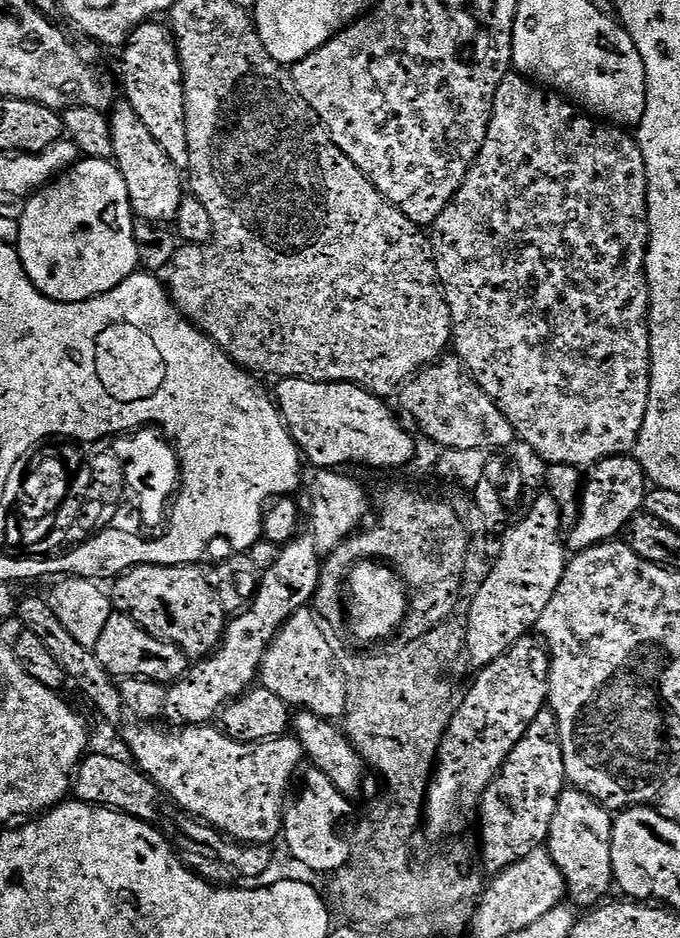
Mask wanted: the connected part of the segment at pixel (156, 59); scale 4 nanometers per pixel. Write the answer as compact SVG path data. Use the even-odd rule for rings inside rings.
M145 22L132 29L123 45L124 57L120 60L120 80L124 83L123 99L142 118L146 130L150 130L154 142L162 146L166 158L176 168L187 169L190 150L186 138L186 114L184 113L184 80L175 41L167 23Z

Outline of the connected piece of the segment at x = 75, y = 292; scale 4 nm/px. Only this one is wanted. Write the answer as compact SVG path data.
M81 158L55 180L27 197L24 213L19 213L20 233L15 249L30 278L41 294L59 304L77 304L93 300L118 287L122 281L141 267L135 246L136 220L126 182L111 159Z

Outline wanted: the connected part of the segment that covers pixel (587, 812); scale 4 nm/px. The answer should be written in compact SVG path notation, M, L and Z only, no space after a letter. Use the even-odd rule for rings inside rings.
M569 787L561 794L558 806L554 806L554 818L550 822L546 850L554 866L558 866L562 874L567 899L572 899L571 903L577 909L591 910L607 897L604 895L608 891L613 891L614 881L610 862L613 819L613 813L609 809L573 787Z

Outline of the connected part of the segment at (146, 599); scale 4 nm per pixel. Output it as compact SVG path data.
M143 564L117 576L110 588L112 607L119 615L129 616L138 626L142 626L154 638L178 646L189 658L203 658L216 651L226 627L226 613L218 602L210 582L206 582L204 568L179 564L178 566L154 566Z

